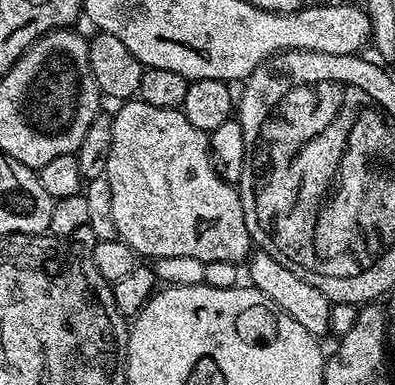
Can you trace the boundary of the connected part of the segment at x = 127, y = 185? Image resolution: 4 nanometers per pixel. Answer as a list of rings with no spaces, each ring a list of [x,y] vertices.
[[[127,100],[111,119],[113,148],[109,148],[106,177],[113,188],[113,224],[116,235],[134,248],[136,255],[157,258],[193,256],[202,262],[238,262],[252,253],[253,243],[245,228],[239,191],[223,181],[211,161],[209,138],[189,120],[182,109],[153,108],[138,100]]]

